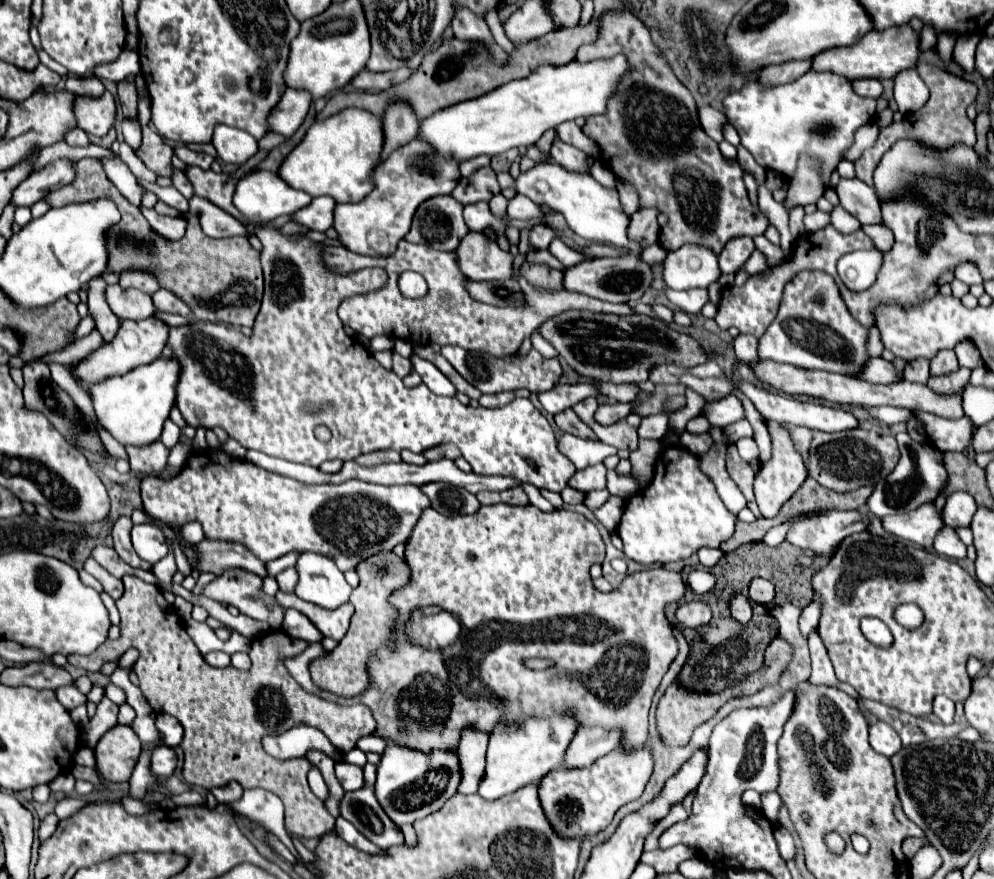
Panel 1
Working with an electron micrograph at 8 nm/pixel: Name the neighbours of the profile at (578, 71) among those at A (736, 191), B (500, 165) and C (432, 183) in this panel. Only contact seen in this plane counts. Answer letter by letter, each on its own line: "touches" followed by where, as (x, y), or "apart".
A: touches (616, 81)
B: touches (504, 151)
C: touches (437, 152)

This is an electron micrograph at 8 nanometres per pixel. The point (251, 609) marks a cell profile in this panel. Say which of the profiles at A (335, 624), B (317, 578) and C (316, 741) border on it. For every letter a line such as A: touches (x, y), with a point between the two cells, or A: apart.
A: touches (279, 602)
B: apart
C: apart

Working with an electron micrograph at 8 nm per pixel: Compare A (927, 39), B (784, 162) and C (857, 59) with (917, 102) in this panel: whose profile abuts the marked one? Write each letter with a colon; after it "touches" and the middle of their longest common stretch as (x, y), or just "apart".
A: apart
B: apart
C: touches (904, 69)

